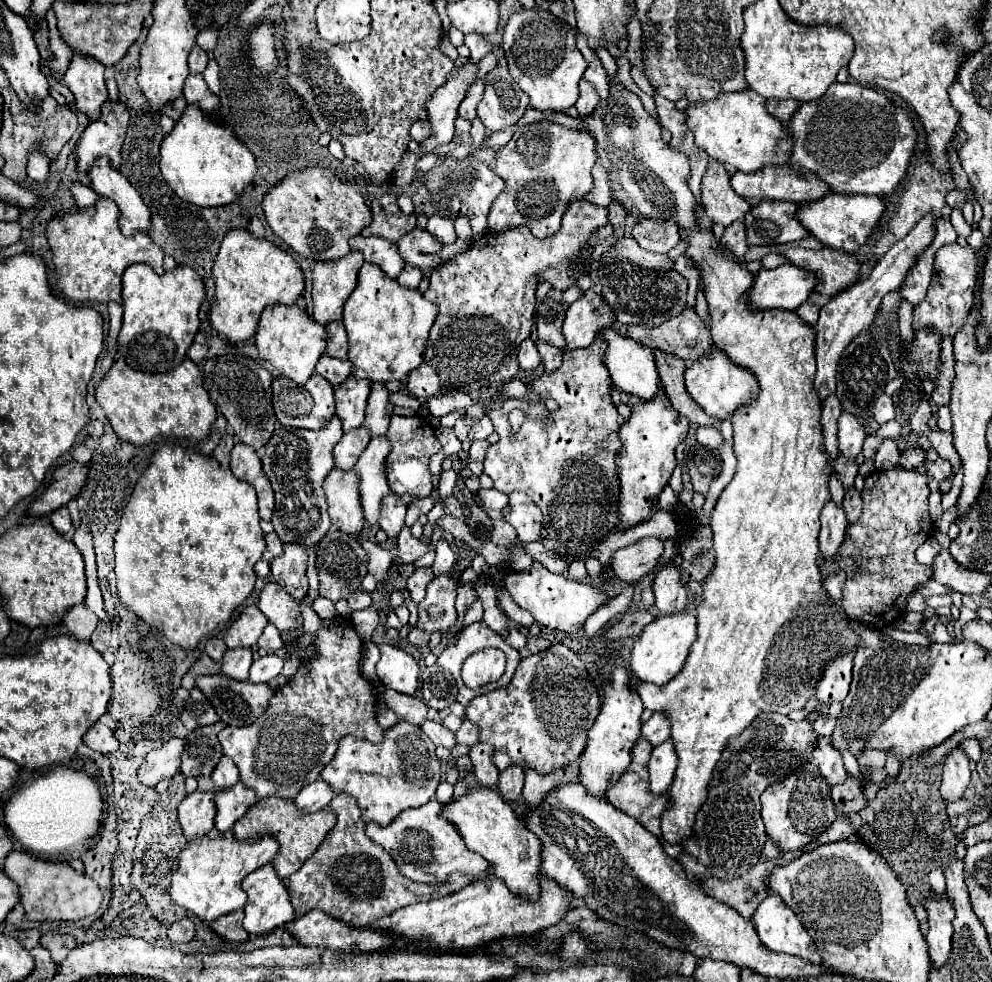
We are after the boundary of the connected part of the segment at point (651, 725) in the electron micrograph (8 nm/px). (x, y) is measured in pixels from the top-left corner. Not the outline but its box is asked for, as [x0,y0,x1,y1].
[643,712,671,744]

